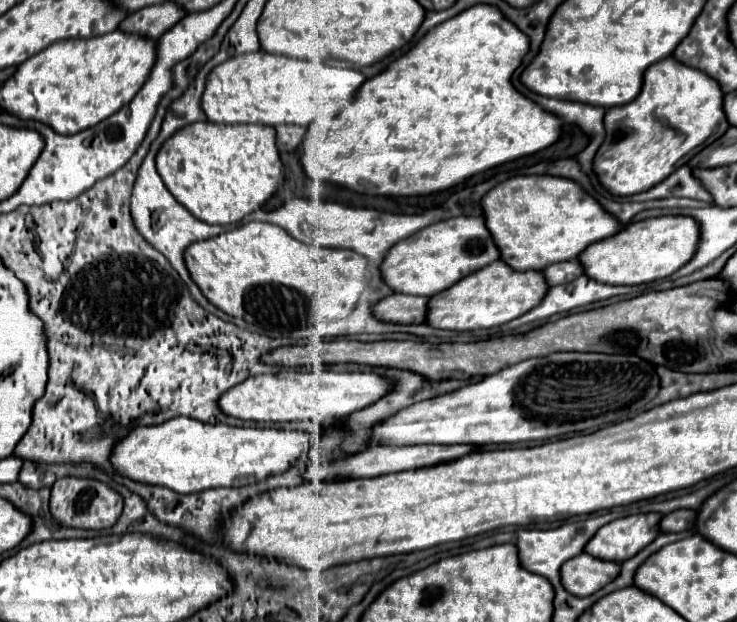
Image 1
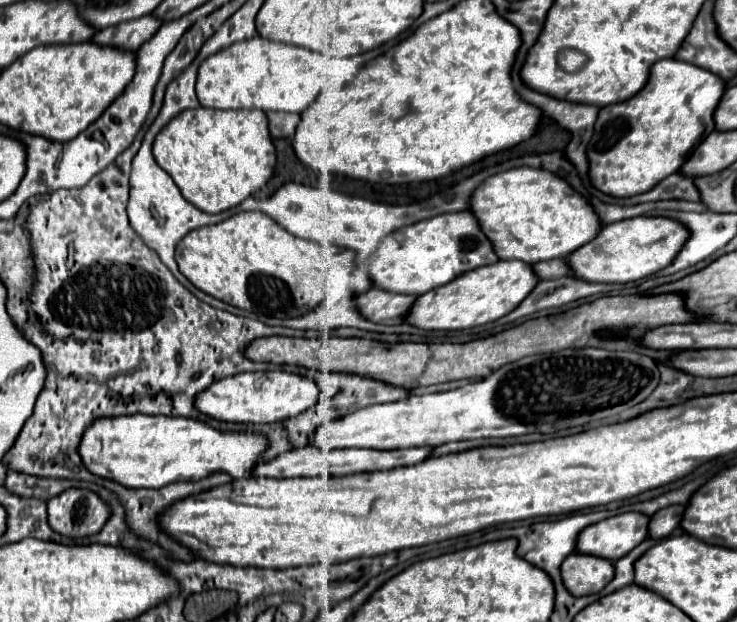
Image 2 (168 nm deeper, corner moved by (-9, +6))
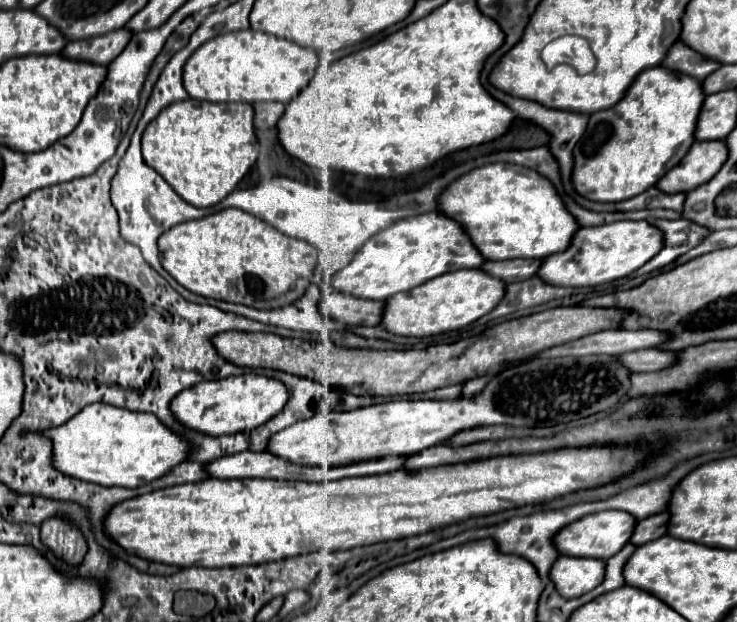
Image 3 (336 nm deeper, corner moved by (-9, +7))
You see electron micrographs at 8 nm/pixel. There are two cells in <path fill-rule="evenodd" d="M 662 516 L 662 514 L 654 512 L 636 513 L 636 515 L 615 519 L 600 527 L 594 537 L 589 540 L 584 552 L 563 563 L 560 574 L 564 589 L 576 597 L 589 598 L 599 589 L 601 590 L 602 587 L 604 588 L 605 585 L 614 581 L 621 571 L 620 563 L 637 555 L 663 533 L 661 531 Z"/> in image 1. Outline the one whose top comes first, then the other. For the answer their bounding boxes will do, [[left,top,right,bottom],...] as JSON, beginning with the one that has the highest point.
[[584,512,663,563],[560,552,620,598]]

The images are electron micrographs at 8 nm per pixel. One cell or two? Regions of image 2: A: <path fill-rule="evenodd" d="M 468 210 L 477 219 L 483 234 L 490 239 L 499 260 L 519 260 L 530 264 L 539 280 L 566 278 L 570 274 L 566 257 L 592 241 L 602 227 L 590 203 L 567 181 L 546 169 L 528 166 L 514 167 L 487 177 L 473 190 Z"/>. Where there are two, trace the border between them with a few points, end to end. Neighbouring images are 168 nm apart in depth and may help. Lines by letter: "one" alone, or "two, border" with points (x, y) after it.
A: two, border (565, 260), (563, 258), (551, 258), (530, 264)

